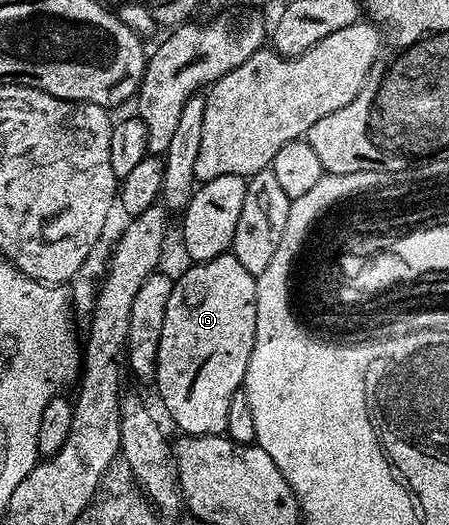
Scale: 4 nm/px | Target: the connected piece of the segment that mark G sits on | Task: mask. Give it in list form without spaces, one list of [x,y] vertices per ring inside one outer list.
[[[232,253],[218,256],[214,260],[197,262],[189,265],[189,270],[179,279],[173,281],[170,300],[166,300],[166,317],[162,319],[162,340],[158,340],[158,360],[156,361],[156,380],[154,389],[160,393],[160,402],[166,413],[172,417],[174,425],[185,435],[194,434],[224,434],[226,431],[226,416],[230,412],[230,400],[234,400],[234,392],[242,389],[246,368],[250,364],[250,352],[254,352],[254,336],[256,335],[256,280],[257,275],[246,272],[242,264]]]

